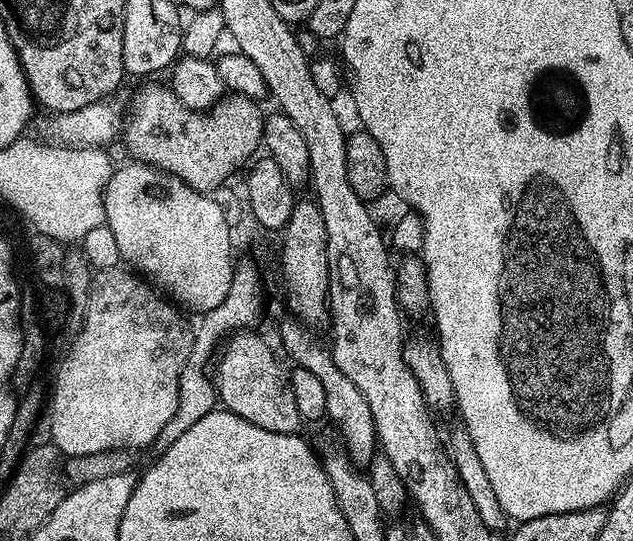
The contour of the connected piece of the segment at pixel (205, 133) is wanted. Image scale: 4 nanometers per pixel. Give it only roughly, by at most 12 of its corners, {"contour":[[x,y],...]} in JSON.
{"contour":[[150,81],[128,103],[133,158],[214,190],[251,162],[264,111],[209,111]]}

